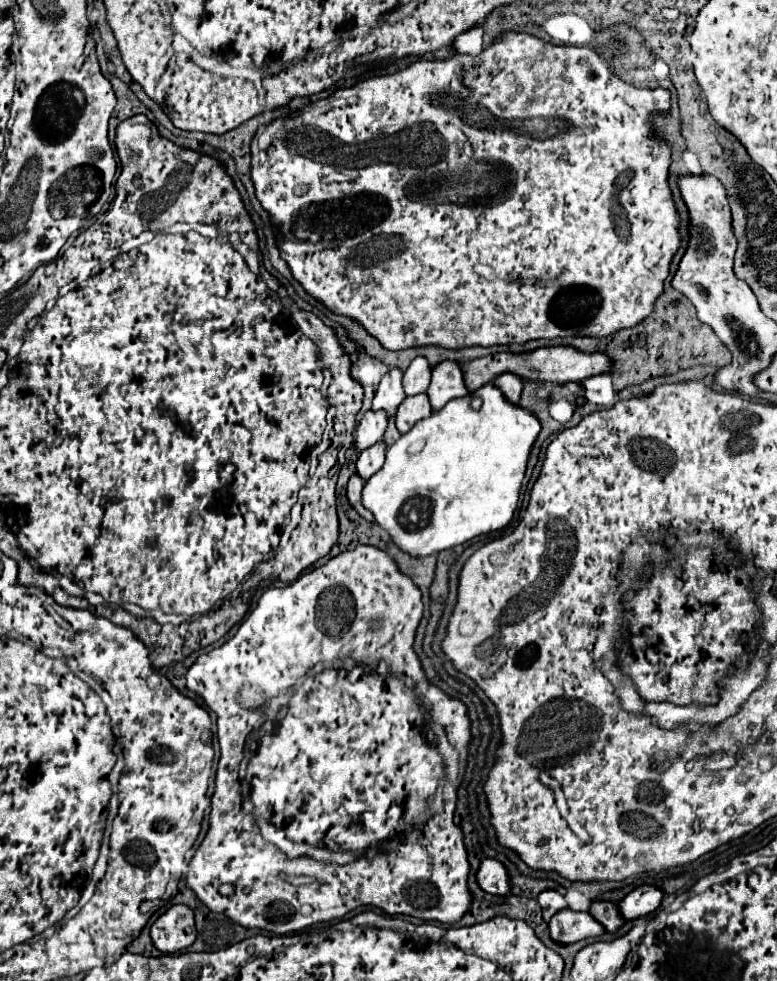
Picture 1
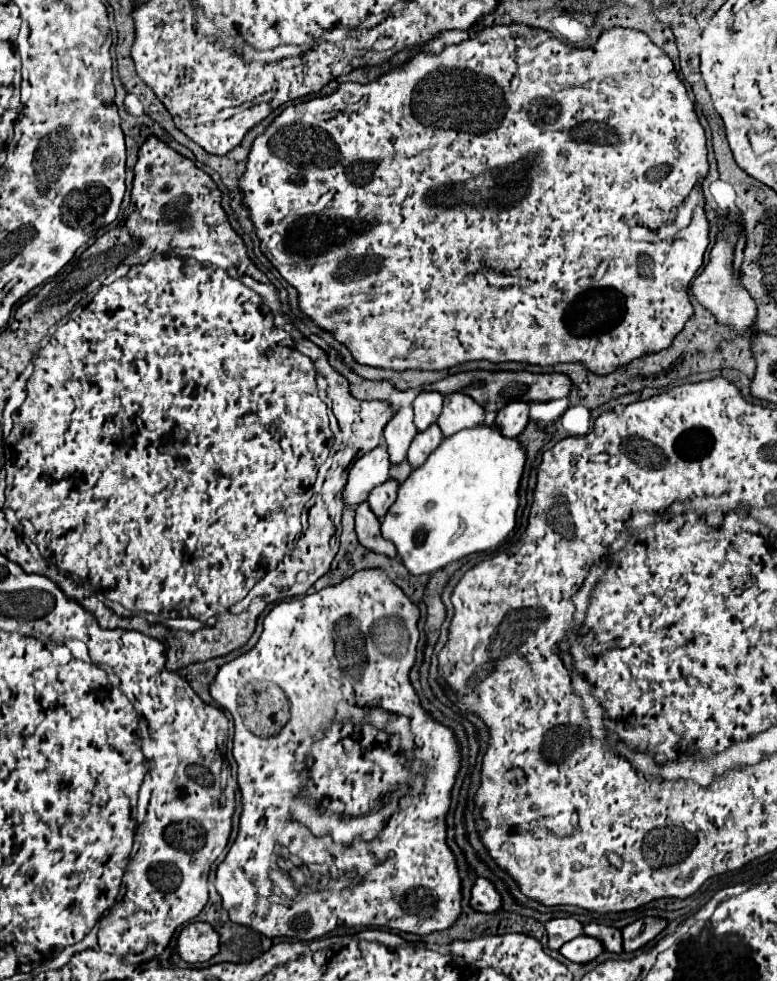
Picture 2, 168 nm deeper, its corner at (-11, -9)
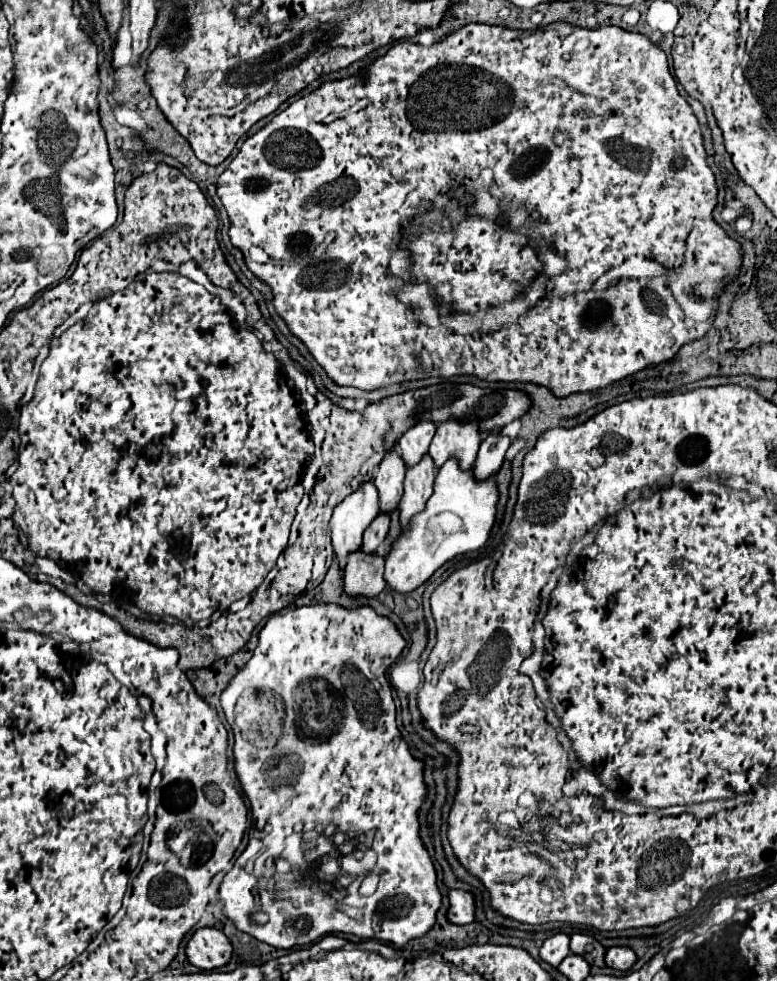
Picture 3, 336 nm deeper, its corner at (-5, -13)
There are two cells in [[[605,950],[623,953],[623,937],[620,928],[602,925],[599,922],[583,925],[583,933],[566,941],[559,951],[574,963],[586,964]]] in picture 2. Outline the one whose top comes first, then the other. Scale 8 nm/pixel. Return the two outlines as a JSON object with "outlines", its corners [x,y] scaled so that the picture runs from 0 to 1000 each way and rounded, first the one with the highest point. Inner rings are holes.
{"outlines":[[[[759,940],[750,943],[750,951],[772,958],[779,968],[789,972],[802,971],[802,955],[798,946]]],[[[748,951],[746,954],[728,959],[719,969],[722,973],[739,982],[754,983],[768,977],[779,967],[767,955],[758,955],[753,951]]]]}

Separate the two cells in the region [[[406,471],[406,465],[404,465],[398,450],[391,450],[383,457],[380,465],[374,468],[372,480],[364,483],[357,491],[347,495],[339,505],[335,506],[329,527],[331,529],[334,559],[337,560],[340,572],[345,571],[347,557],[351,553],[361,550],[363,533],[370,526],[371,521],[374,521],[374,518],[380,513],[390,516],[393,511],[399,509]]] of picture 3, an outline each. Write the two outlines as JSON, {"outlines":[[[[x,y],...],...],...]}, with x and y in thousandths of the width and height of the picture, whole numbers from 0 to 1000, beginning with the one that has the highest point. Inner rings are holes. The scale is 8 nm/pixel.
{"outlines":[[[[510,458],[497,462],[489,474],[481,477],[479,489],[486,501],[489,523],[502,526],[514,519],[523,480],[523,474]]],[[[480,489],[468,492],[431,516],[423,537],[430,570],[438,583],[444,582],[447,568],[465,561],[467,543],[488,524],[488,506]]]]}

